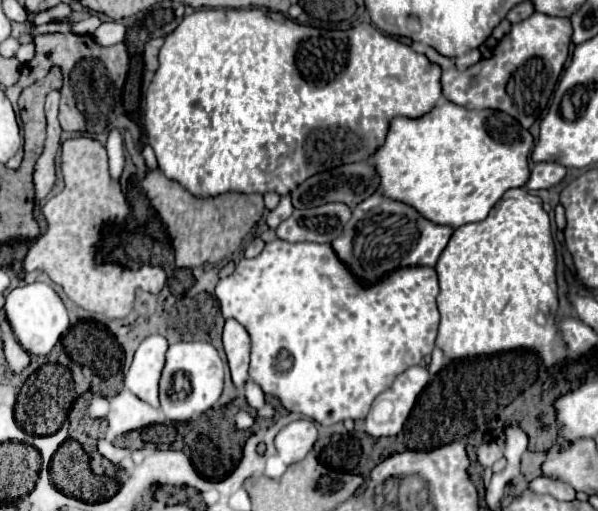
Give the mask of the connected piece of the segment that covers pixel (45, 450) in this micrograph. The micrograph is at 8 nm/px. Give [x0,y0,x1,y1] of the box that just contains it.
[29,424,69,470]

